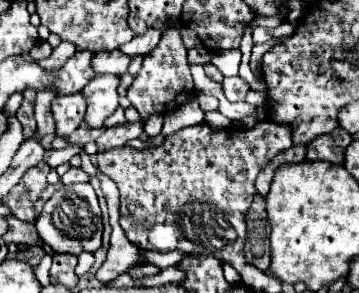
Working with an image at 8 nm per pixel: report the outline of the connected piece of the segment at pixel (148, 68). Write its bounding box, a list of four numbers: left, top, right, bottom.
[127,30,195,122]

